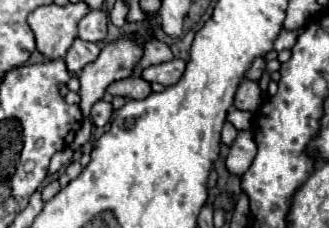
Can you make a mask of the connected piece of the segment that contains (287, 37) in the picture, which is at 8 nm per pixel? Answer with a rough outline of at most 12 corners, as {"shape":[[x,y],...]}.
{"shape":[[282,29],[274,49],[292,49],[298,35],[302,33],[300,29],[288,31]]}

